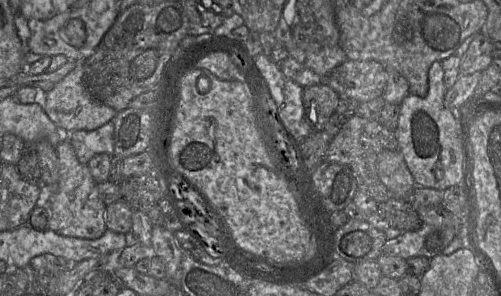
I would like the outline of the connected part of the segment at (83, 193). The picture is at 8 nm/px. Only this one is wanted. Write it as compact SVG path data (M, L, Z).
M68 139L59 143L55 150L58 157L59 181L56 192L50 200L48 229L62 236L97 239L107 230L106 205L97 195L97 183L95 183L88 165L79 162Z

